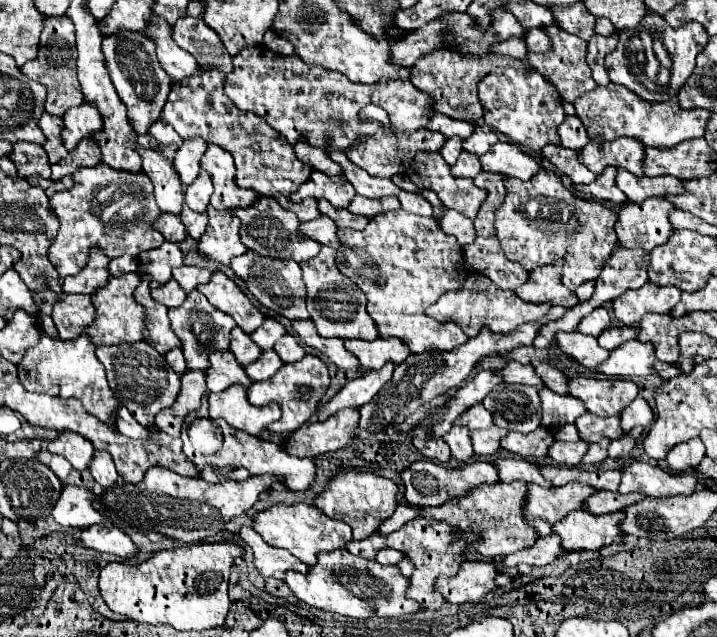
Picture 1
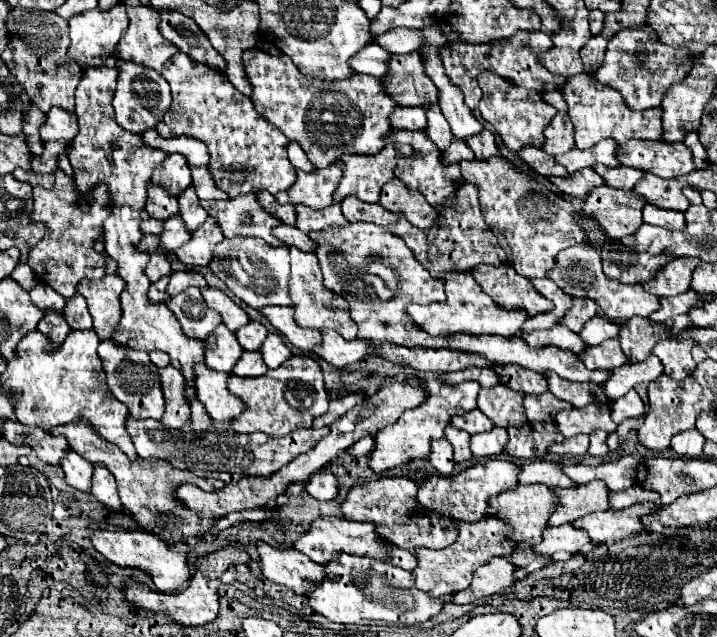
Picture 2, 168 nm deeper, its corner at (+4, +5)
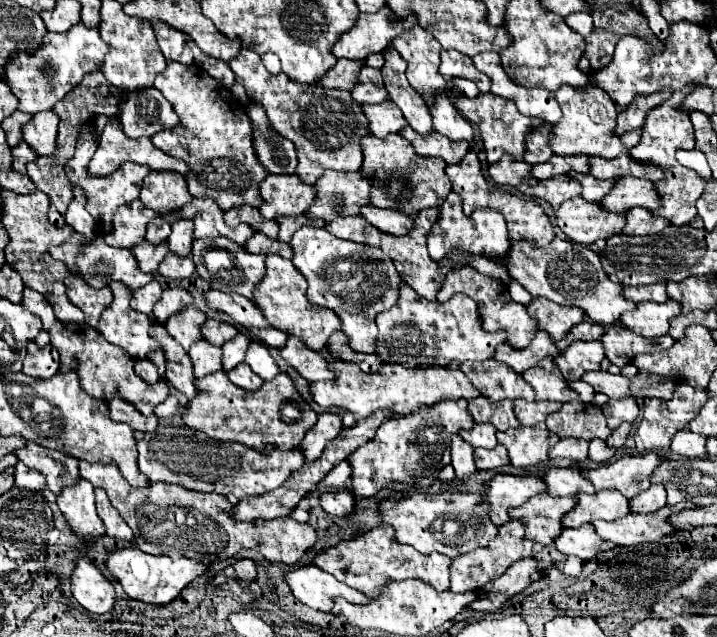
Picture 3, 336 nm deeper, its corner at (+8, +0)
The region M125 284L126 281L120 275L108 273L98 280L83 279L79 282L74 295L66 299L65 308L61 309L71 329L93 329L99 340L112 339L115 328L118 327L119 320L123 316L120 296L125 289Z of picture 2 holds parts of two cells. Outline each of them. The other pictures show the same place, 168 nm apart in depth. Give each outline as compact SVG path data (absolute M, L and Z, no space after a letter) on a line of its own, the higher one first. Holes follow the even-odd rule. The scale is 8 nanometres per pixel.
M108 274L103 278L83 279L75 292L85 296L92 329L99 340L112 339L115 328L123 316L120 296L126 281L118 274Z
M74 292L71 298L66 299L65 308L61 309L72 330L92 329L92 317L89 314L85 296Z

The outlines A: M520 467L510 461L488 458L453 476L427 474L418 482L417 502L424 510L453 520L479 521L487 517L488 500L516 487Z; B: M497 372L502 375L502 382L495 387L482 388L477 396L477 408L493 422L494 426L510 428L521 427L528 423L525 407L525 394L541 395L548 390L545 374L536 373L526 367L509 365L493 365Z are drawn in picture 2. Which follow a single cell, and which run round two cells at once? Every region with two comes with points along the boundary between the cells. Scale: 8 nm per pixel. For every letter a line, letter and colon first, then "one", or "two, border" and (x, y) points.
A: one
B: two, border (502, 381), (504, 384), (515, 390), (520, 390), (524, 394)

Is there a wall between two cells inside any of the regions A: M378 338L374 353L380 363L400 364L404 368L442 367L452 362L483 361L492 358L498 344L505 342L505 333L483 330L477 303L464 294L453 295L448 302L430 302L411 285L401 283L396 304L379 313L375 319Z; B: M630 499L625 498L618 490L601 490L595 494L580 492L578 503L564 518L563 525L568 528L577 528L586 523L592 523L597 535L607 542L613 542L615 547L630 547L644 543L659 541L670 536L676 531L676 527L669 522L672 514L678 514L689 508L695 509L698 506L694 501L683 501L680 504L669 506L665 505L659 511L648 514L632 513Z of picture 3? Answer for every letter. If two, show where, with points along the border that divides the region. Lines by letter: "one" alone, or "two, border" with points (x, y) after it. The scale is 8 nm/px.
A: one
B: two, border (631, 513), (614, 520), (596, 519), (593, 523)

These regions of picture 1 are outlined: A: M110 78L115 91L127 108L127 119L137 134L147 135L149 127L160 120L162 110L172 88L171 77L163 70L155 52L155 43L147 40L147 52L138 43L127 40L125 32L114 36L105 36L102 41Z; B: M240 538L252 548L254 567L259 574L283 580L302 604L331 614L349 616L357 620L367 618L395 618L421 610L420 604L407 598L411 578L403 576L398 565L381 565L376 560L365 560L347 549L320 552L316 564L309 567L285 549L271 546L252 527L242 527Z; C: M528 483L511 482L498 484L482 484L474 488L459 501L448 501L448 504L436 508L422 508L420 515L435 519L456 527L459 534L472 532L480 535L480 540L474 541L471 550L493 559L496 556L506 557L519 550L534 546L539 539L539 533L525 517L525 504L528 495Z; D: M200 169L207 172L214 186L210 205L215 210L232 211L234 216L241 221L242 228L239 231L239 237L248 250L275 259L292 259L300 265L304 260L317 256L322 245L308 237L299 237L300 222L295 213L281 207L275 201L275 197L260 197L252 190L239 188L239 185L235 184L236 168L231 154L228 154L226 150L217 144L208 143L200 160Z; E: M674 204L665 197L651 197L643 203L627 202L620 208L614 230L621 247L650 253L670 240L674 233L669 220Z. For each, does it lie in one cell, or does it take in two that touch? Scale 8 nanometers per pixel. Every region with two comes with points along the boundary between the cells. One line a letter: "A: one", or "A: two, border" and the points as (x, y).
A: one
B: two, border (310, 567), (306, 573), (291, 569), (283, 576), (283, 579)
C: one
D: two, border (259, 196), (247, 207), (237, 207), (232, 211)
E: one

